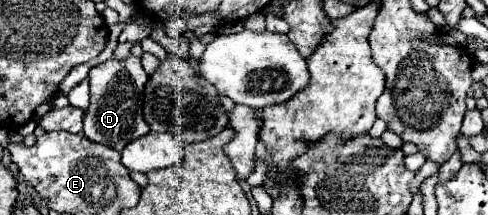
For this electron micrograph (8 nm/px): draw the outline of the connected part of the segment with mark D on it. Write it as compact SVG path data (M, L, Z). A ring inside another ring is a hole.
M131 56L121 62L117 58L111 58L91 68L89 80L91 80L91 106L85 112L83 120L83 134L89 140L111 146L121 152L129 142L149 132L149 126L143 120L143 90L149 76L145 74L139 58Z

